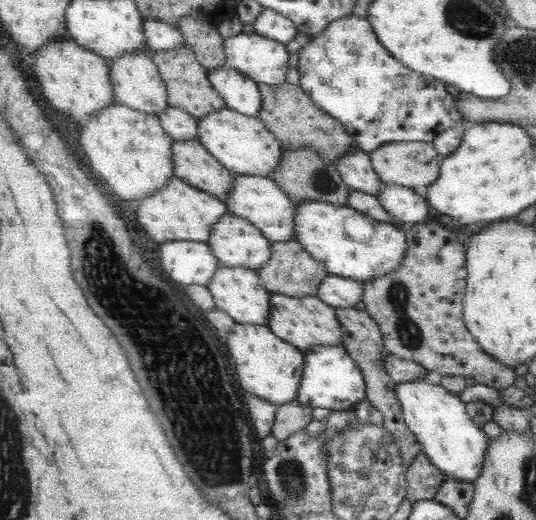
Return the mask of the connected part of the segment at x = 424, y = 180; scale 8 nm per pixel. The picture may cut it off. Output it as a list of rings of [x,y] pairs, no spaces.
[[[394,142],[370,153],[372,163],[384,184],[401,185],[424,192],[438,180],[443,156],[431,142]]]

